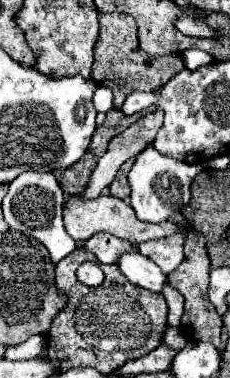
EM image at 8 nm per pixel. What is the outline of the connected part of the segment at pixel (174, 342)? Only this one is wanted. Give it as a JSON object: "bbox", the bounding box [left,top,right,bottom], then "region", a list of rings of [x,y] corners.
{"bbox":[164,327,186,351],"region":[[[166,327],[164,341],[166,341],[166,345],[168,345],[168,347],[178,349],[178,351],[186,345],[186,337],[184,337],[184,333],[182,333],[180,329],[174,329],[174,327]]]}

